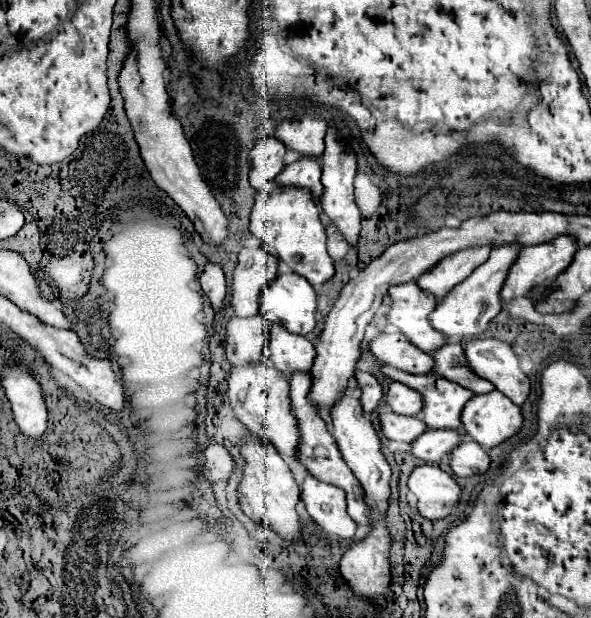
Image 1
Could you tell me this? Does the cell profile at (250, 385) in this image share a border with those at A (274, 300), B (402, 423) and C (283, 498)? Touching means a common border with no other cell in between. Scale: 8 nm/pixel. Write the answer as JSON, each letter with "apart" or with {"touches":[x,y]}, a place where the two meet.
{"A":"apart","B":"apart","C":{"touches":[275,449]}}

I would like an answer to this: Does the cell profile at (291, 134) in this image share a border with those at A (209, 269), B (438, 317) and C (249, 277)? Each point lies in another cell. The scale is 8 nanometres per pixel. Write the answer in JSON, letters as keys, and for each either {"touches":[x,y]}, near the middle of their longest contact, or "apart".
{"A":"apart","B":"apart","C":"apart"}

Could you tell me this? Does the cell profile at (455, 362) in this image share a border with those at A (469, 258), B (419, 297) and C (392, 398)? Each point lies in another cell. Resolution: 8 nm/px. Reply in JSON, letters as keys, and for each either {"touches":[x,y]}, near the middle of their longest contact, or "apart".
{"A":"apart","B":{"touches":[439,346]},"C":"apart"}

